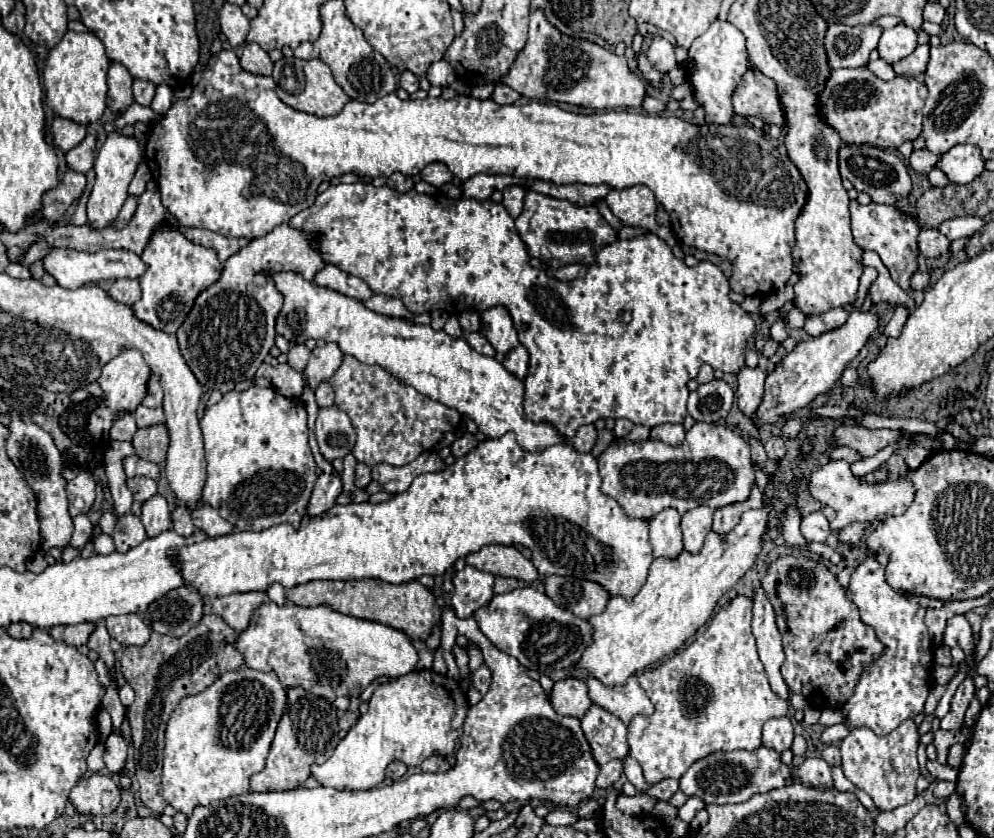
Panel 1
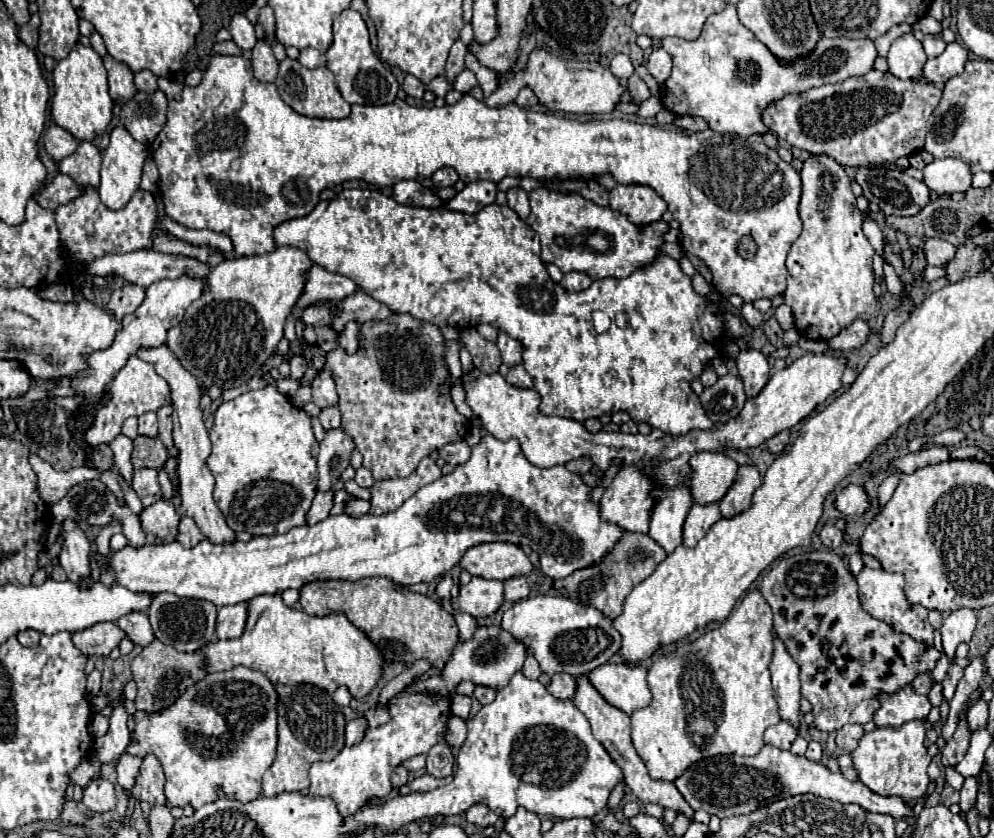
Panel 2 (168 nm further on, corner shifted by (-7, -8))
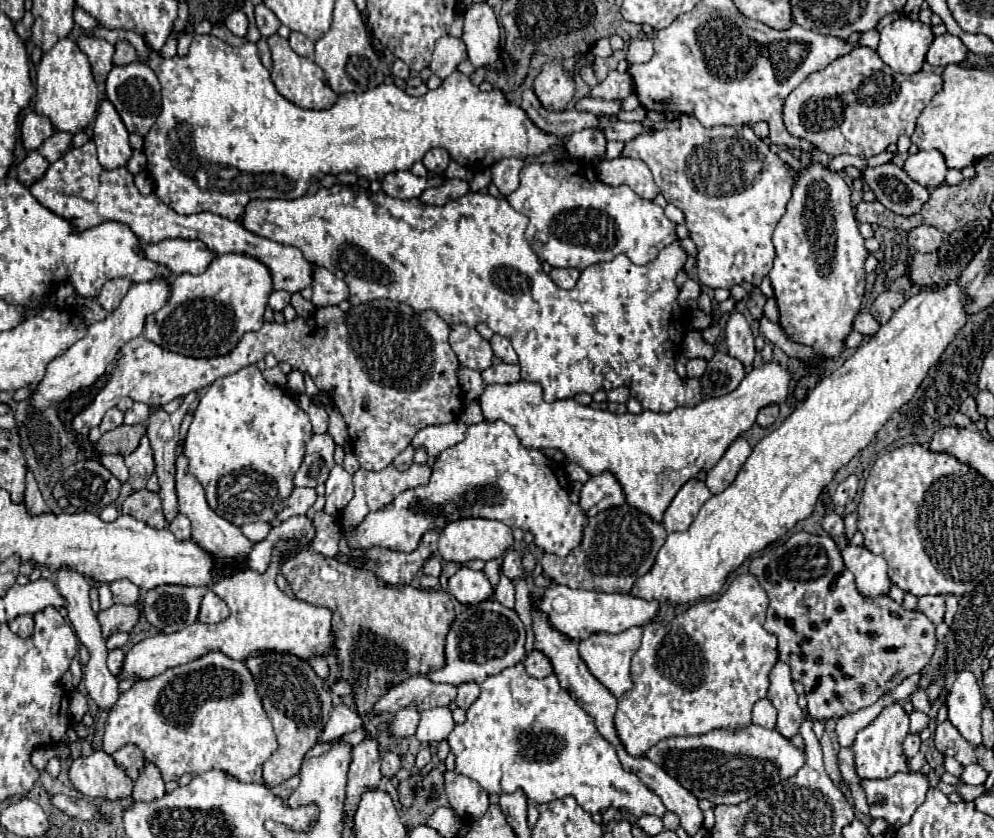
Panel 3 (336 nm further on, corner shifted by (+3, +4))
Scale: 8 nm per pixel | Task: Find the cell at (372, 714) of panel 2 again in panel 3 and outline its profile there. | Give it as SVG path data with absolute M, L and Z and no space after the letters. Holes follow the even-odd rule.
M424 674L412 676L398 686L390 688L372 708L372 714L386 714L396 712L402 706L408 706L410 702L418 702L420 710L436 708L436 706L448 706L456 698L456 688L450 684L434 684Z

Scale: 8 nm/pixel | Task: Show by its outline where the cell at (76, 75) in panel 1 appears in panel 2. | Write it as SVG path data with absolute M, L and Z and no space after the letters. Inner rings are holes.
M76 44L72 52L54 66L54 96L52 96L52 120L60 128L68 130L76 140L94 140L104 134L112 120L112 98L108 94L108 76L102 58L92 46Z

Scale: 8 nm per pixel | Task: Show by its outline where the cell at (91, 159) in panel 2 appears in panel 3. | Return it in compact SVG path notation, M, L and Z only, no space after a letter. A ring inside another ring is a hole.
M56 132L54 136L50 136L50 138L38 148L38 152L40 152L48 162L56 162L56 160L62 158L70 148L72 148L72 136L70 136L68 132Z

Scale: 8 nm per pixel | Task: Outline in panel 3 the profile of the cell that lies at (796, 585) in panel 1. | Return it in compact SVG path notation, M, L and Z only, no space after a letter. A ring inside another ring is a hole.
M792 534L782 546L756 556L750 562L750 574L756 576L768 594L770 604L764 626L778 638L778 658L790 664L792 680L804 686L812 720L840 718L864 706L872 706L884 692L896 688L910 674L920 672L936 650L934 624L922 612L910 612L890 596L866 598L858 594L854 576L846 570L842 554L828 534Z

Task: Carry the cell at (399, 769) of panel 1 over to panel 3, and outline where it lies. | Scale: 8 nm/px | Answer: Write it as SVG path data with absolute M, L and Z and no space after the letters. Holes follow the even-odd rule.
M386 752L382 758L382 774L386 778L392 778L400 770L400 758L394 752Z

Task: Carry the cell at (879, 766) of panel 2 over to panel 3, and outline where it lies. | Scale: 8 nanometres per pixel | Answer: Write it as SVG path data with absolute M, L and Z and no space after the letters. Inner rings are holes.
M894 702L886 706L876 720L872 720L866 728L862 728L856 734L856 740L852 744L854 750L854 762L856 762L856 774L860 778L890 778L896 772L910 772L908 768L908 756L904 754L904 738L910 732L910 720L904 712L900 702Z

